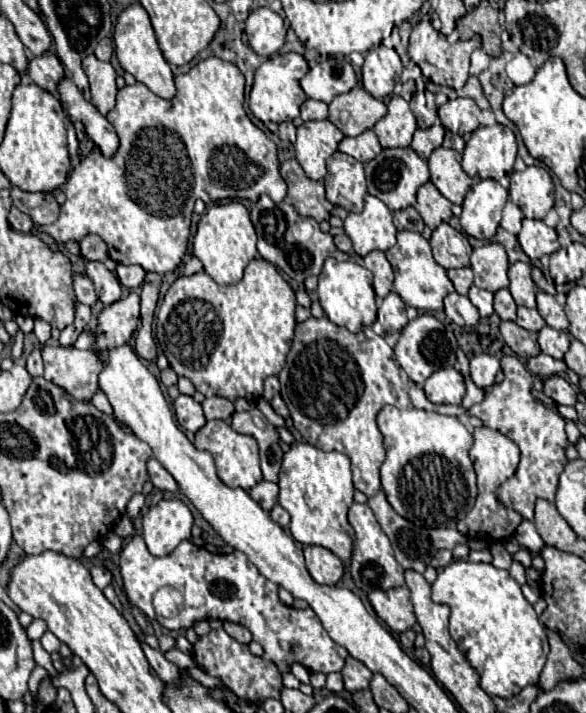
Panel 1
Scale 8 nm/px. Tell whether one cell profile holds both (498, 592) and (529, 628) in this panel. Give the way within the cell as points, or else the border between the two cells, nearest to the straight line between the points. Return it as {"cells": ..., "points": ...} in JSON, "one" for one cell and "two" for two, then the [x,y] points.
{"cells":"one","points":[[510,607],[514,620]]}

